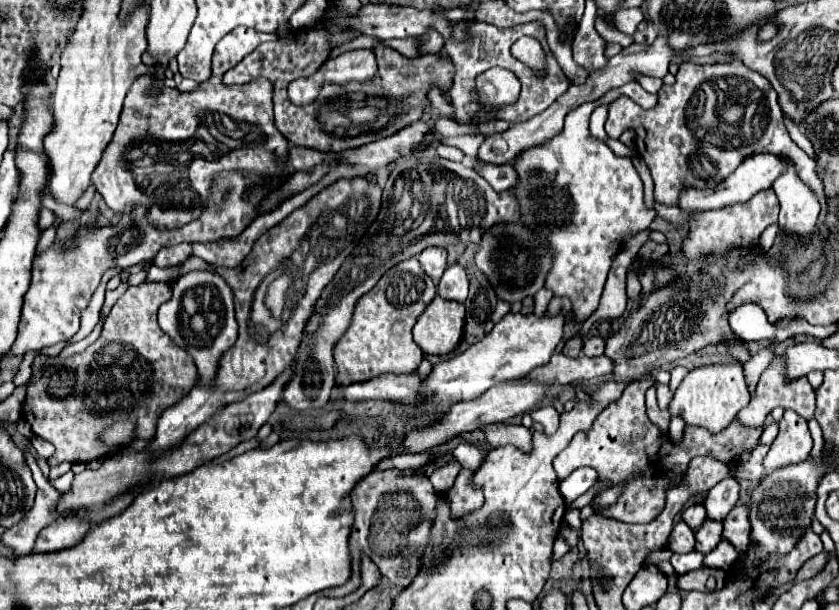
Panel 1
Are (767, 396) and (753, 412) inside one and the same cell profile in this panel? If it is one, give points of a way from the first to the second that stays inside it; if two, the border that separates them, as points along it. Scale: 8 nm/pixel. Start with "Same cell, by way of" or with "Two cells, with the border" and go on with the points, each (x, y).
Same cell, by way of (759, 406)

